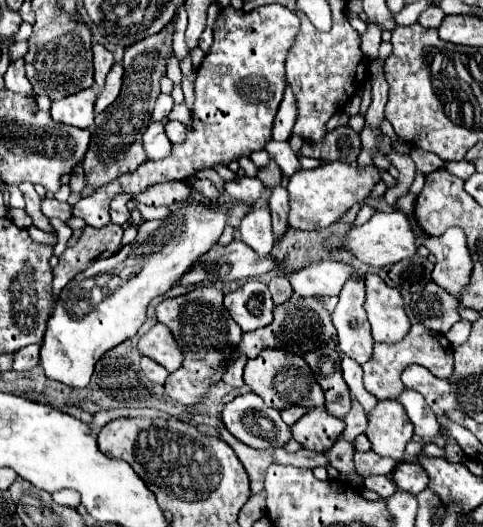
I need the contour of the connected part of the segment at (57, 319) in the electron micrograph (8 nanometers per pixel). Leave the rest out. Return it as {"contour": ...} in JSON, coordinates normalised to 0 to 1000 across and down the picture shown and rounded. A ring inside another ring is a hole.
{"contour":[[[443,389],[364,393],[348,416],[298,419],[282,454],[257,465],[253,476],[203,491],[157,522],[124,556],[95,617],[83,662],[83,693],[95,715],[145,734],[178,734],[203,681],[224,662],[282,636],[302,605],[306,575],[340,560],[451,457],[468,416],[468,400]]]}

